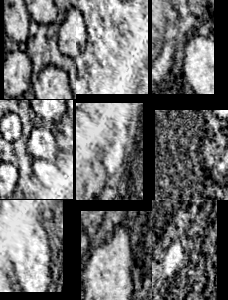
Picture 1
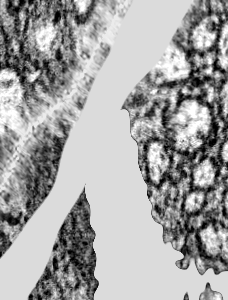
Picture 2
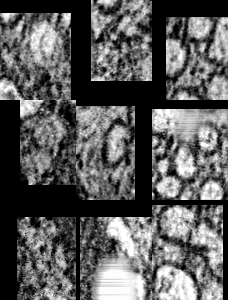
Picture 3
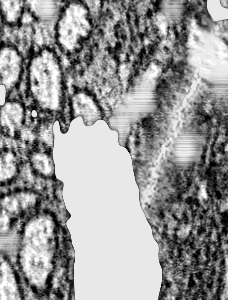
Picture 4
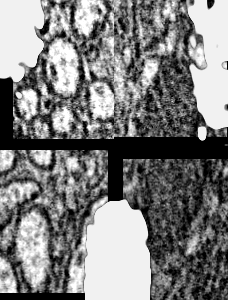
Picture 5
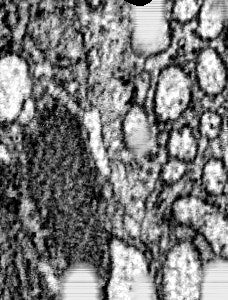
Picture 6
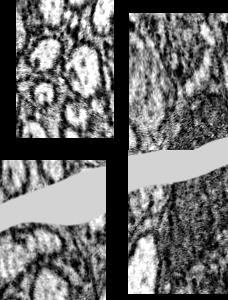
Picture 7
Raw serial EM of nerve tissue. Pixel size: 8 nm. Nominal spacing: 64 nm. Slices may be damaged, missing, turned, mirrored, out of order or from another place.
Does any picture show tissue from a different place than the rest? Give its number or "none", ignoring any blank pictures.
none

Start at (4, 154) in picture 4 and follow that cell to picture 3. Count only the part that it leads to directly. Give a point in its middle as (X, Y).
(212, 192)

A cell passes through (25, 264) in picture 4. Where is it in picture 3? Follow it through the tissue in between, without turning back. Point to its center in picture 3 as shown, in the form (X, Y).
(176, 295)

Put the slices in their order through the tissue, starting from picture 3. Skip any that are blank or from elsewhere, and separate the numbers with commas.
3, 2, 6, 1, 7, 5, 4

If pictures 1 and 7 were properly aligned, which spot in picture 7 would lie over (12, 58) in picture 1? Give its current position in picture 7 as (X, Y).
(46, 45)

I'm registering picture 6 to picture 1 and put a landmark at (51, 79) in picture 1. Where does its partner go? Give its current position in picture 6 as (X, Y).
(177, 74)

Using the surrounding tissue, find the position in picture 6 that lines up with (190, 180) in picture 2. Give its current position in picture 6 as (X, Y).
(168, 154)

